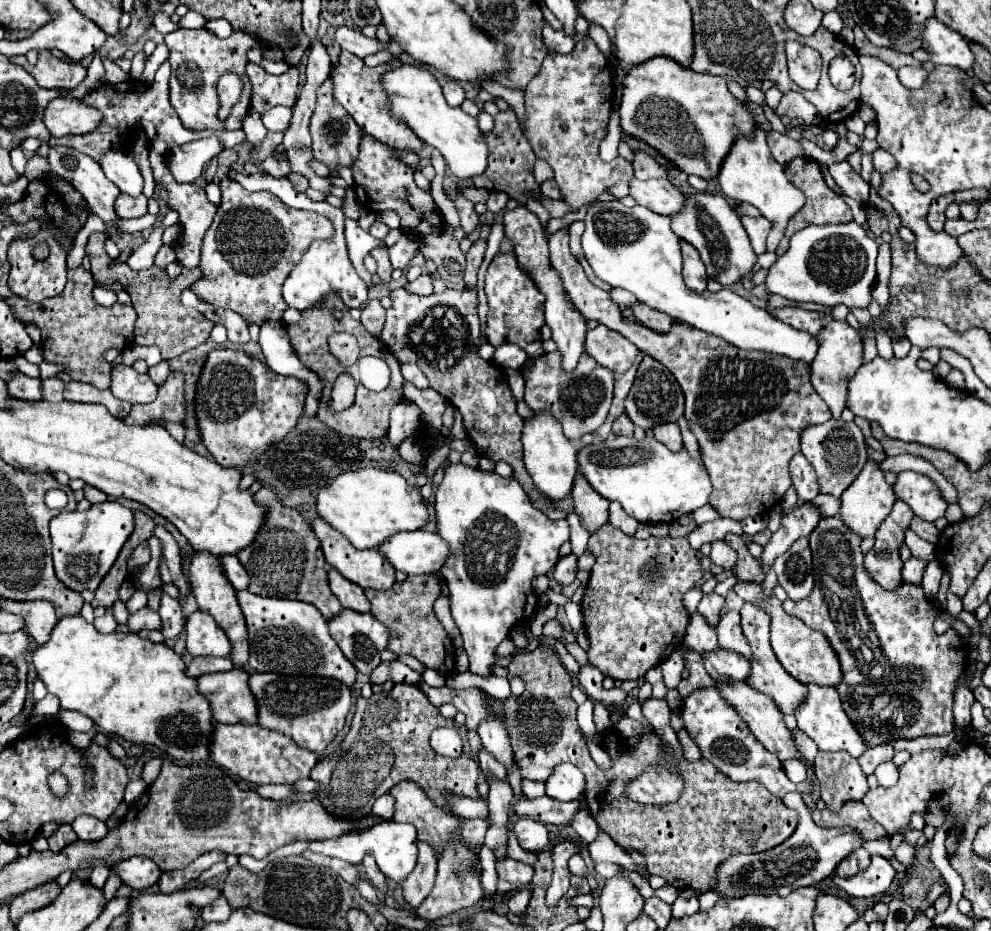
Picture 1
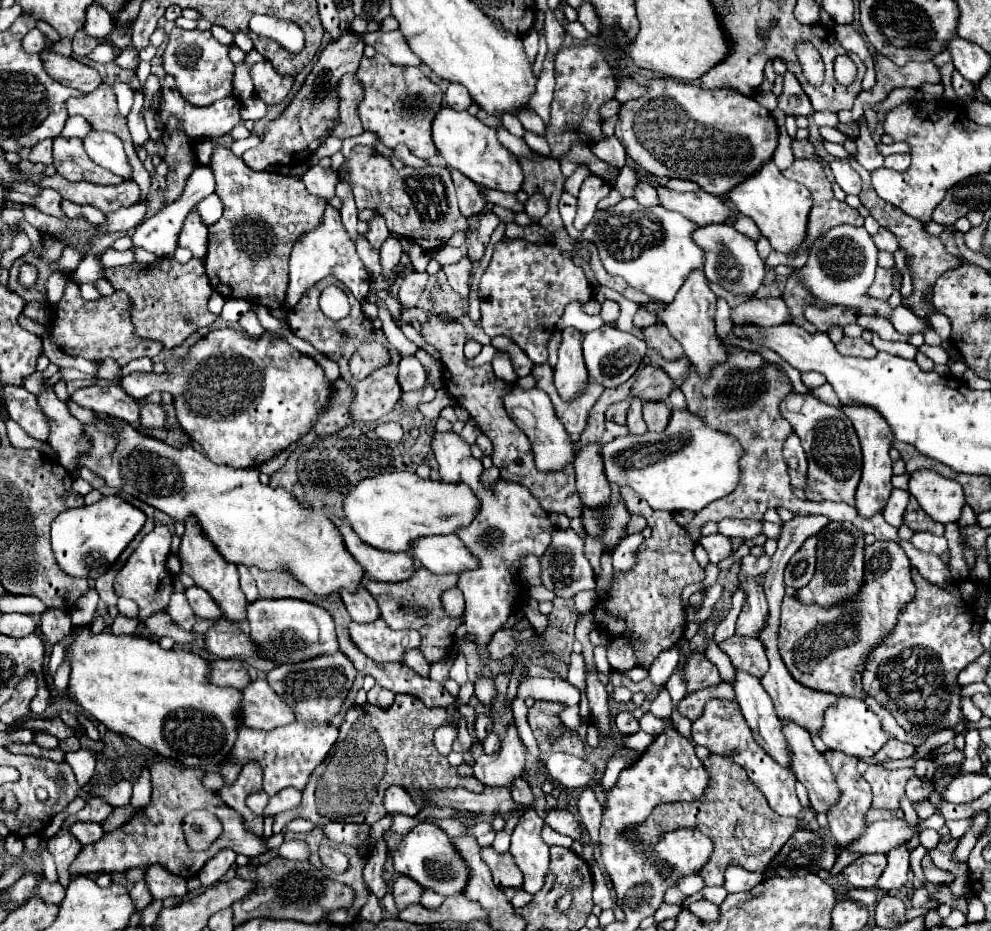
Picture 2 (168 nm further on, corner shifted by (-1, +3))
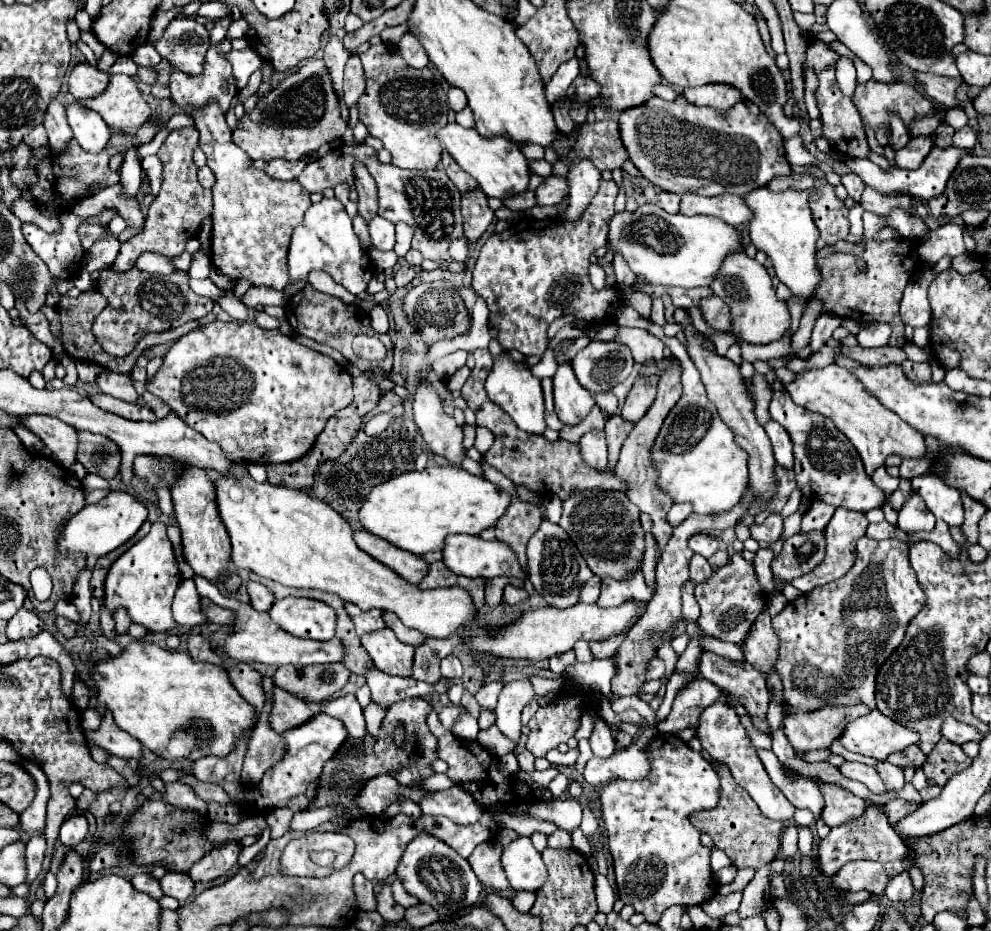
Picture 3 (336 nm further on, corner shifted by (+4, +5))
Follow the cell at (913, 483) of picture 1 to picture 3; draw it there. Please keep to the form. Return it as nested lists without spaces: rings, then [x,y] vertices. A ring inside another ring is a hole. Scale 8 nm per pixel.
[[[930,473],[914,477],[912,489],[924,499],[926,507],[934,513],[936,519],[946,521],[950,527],[964,523],[964,507],[960,501],[960,493],[954,487],[946,485],[940,477]]]

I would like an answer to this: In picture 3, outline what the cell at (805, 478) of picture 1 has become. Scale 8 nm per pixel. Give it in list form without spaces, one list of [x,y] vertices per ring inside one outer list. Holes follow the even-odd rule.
[[[768,421],[764,425],[764,429],[772,441],[776,463],[784,469],[792,469],[794,467],[794,451],[792,451],[792,439],[790,439],[788,431],[784,427],[780,427],[780,423],[776,423],[776,421]]]

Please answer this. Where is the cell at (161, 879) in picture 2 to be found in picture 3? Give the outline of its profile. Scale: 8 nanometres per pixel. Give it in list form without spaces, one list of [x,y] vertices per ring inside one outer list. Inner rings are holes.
[[[168,871],[160,879],[160,887],[162,887],[164,895],[170,895],[170,897],[178,899],[180,903],[184,903],[186,899],[190,899],[190,895],[194,891],[192,879],[186,873],[176,873],[176,871]]]

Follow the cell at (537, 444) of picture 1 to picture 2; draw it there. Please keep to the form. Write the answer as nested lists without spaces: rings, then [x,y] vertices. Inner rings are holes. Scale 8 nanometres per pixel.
[[[513,383],[511,391],[505,393],[503,397],[505,409],[509,417],[517,423],[517,427],[531,439],[533,443],[533,455],[535,455],[535,465],[541,471],[559,471],[565,465],[569,465],[575,459],[575,447],[573,441],[569,439],[569,433],[565,433],[561,421],[555,415],[555,409],[551,405],[551,399],[545,391],[533,387],[533,389],[521,389],[519,385]]]

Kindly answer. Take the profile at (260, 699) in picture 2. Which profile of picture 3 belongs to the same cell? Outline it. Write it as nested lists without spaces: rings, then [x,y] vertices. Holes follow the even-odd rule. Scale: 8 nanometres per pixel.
[[[272,689],[272,711],[270,711],[270,729],[276,733],[300,725],[300,721],[314,715],[312,707],[296,695],[290,695],[282,689]]]

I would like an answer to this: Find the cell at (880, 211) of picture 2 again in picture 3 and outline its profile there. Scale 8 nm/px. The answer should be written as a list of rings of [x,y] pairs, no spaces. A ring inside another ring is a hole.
[[[866,187],[860,199],[860,205],[874,213],[874,215],[882,215],[888,217],[894,209],[902,209],[902,211],[912,211],[912,199],[908,199],[908,195],[880,195],[878,191],[872,191],[872,187]]]

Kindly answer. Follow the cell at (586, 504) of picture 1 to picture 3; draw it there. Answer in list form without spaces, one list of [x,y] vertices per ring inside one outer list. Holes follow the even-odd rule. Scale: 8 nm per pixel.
[[[590,431],[580,439],[580,455],[584,463],[596,471],[606,469],[606,437],[604,431]]]

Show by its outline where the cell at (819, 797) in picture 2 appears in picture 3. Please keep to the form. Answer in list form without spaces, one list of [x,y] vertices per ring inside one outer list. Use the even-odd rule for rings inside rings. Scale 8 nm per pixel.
[[[818,779],[818,789],[824,797],[824,809],[820,813],[820,819],[828,827],[836,827],[838,823],[846,823],[848,819],[864,813],[864,801],[848,789],[834,783],[824,783],[822,779]]]

